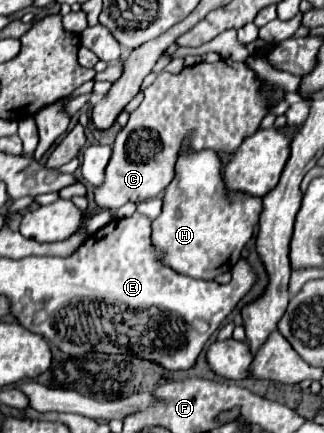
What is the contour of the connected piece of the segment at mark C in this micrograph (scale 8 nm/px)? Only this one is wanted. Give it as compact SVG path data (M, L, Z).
M221 60L215 64L199 62L195 66L183 68L181 74L173 76L169 72L161 72L157 80L145 90L145 98L137 110L131 112L127 126L117 134L113 144L111 160L105 168L103 184L95 186L93 200L97 208L119 210L127 202L143 202L159 196L175 176L175 160L181 150L181 142L187 134L193 134L191 146L195 150L211 148L215 152L235 152L243 144L245 138L259 130L263 116L267 114L267 102L259 94L259 80L247 62Z

